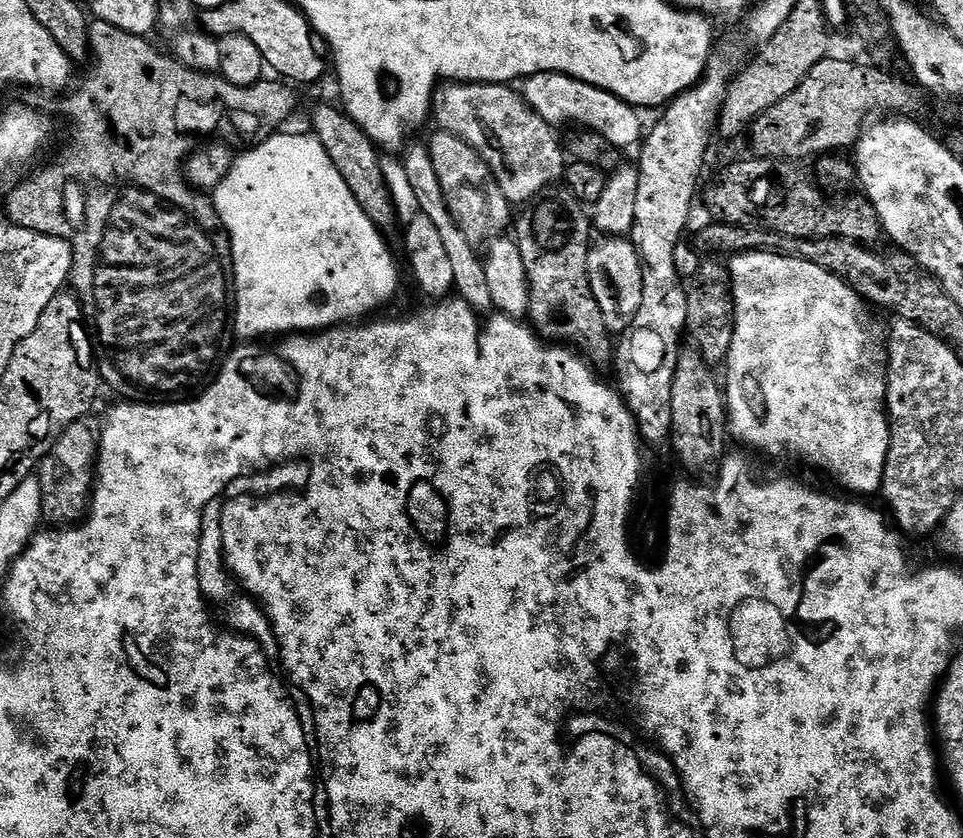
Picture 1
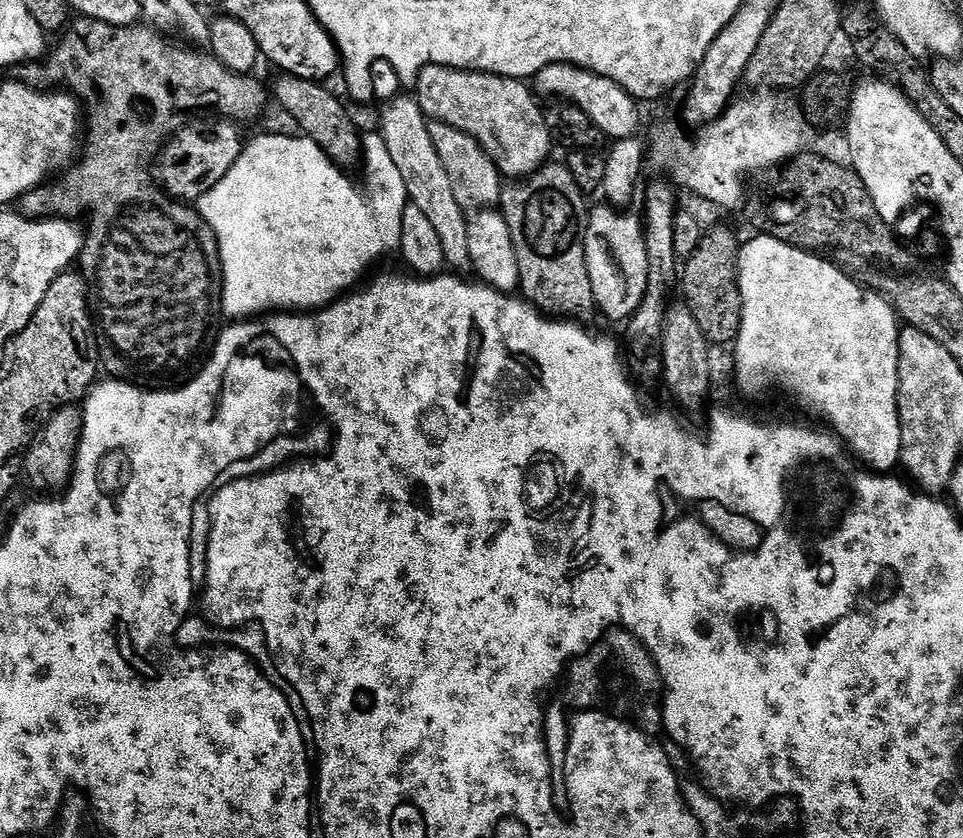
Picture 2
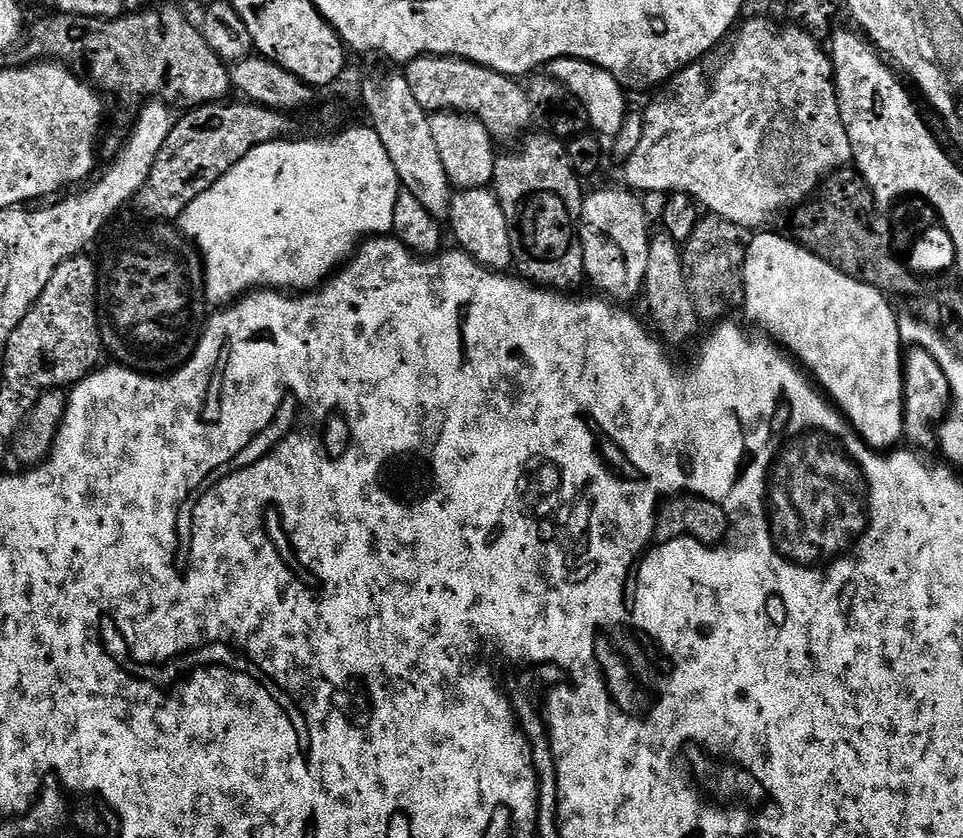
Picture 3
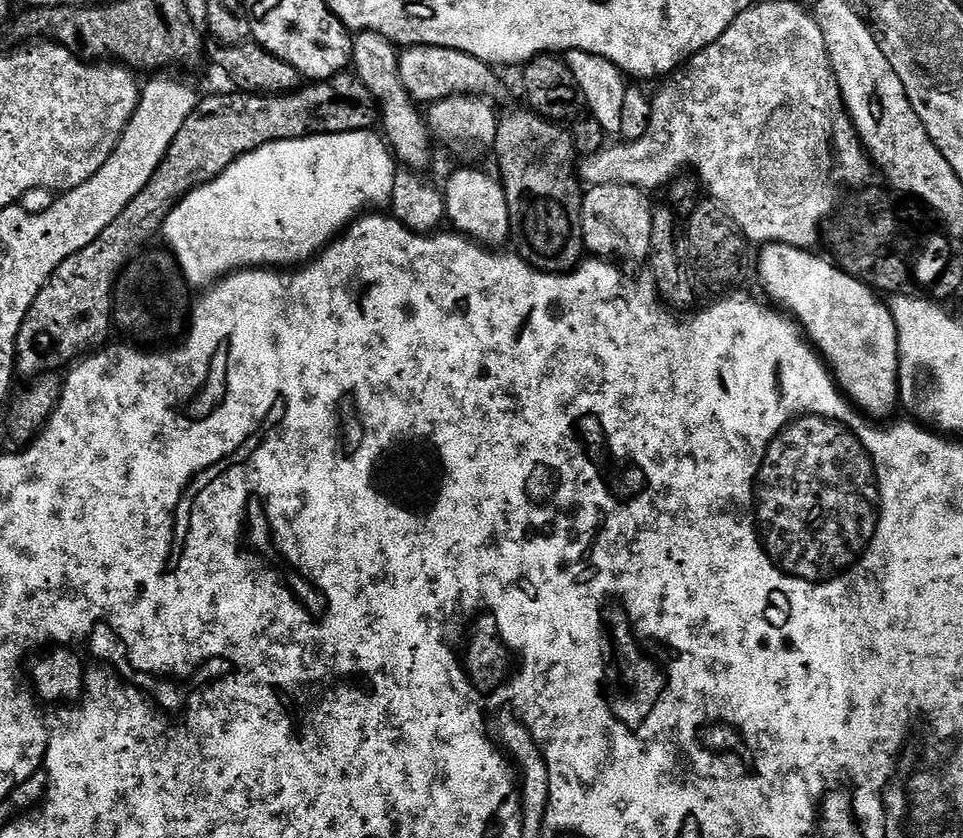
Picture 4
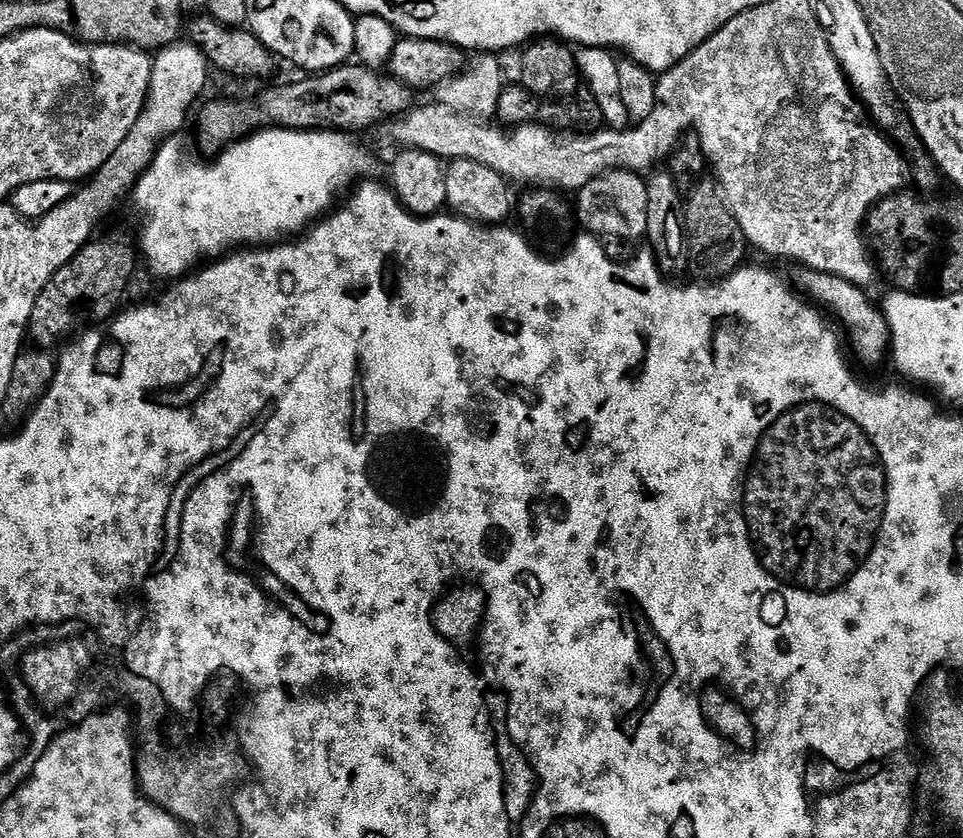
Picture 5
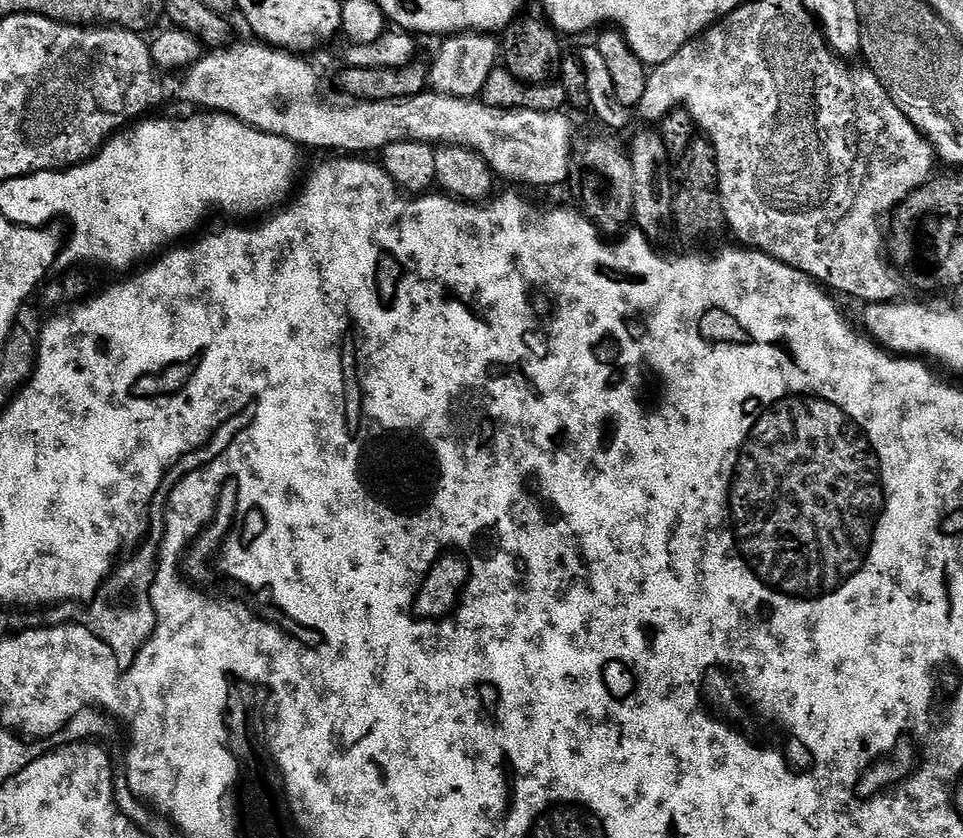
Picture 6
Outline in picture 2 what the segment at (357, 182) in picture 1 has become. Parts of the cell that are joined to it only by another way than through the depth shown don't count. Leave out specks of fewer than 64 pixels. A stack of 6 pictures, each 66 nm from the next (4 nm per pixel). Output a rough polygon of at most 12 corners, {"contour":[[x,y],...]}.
{"contour":[[277,75],[270,92],[307,139],[349,170],[362,132],[323,83]]}

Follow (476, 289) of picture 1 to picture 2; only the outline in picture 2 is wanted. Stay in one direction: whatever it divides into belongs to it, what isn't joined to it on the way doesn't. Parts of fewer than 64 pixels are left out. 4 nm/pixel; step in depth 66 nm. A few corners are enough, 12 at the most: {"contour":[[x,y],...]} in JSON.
{"contour":[[415,97],[380,114],[409,201],[441,241],[445,265],[472,269],[467,215]]}

